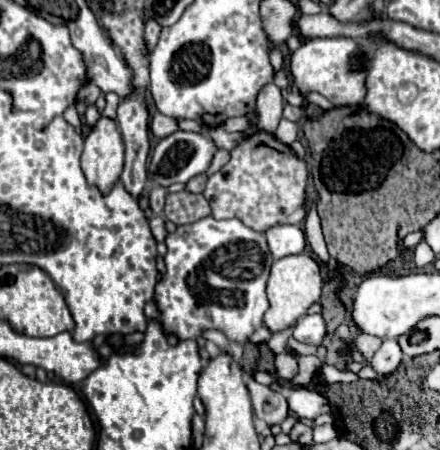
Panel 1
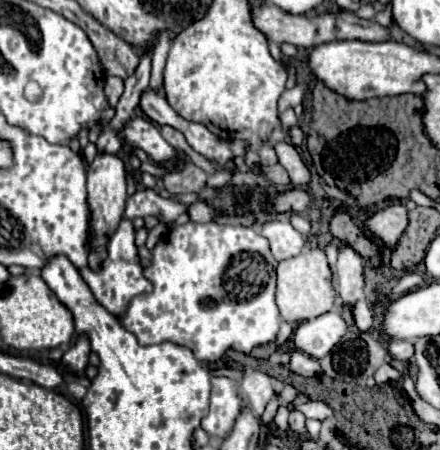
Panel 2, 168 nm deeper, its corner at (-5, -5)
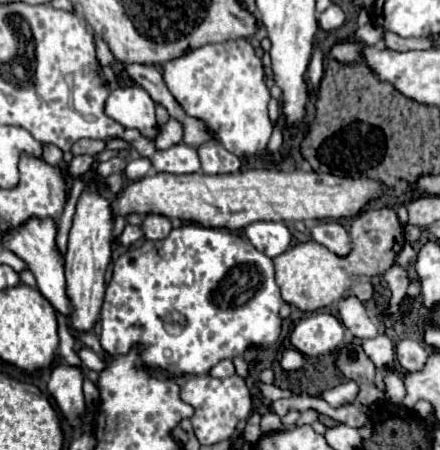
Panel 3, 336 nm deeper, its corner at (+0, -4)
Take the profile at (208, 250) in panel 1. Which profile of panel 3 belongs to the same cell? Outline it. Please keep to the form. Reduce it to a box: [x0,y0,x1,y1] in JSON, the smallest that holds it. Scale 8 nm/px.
[99,223,283,375]

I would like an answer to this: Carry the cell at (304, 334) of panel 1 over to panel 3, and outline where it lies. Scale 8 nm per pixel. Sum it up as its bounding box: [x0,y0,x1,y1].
[291,313,345,357]

